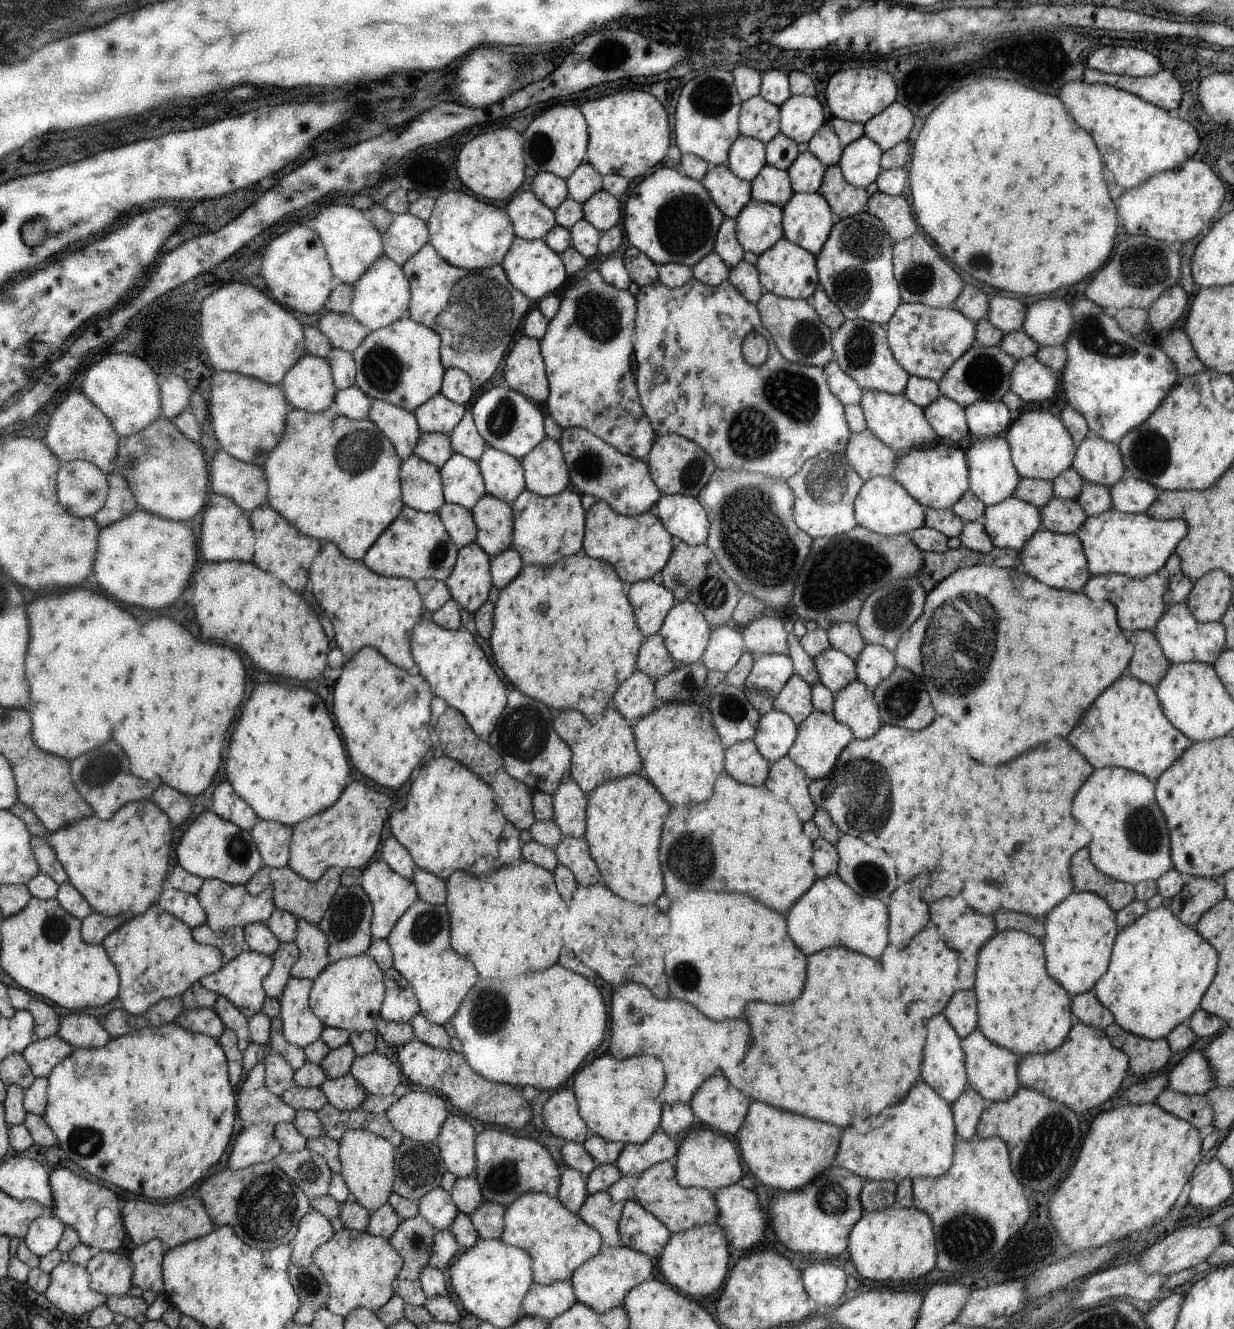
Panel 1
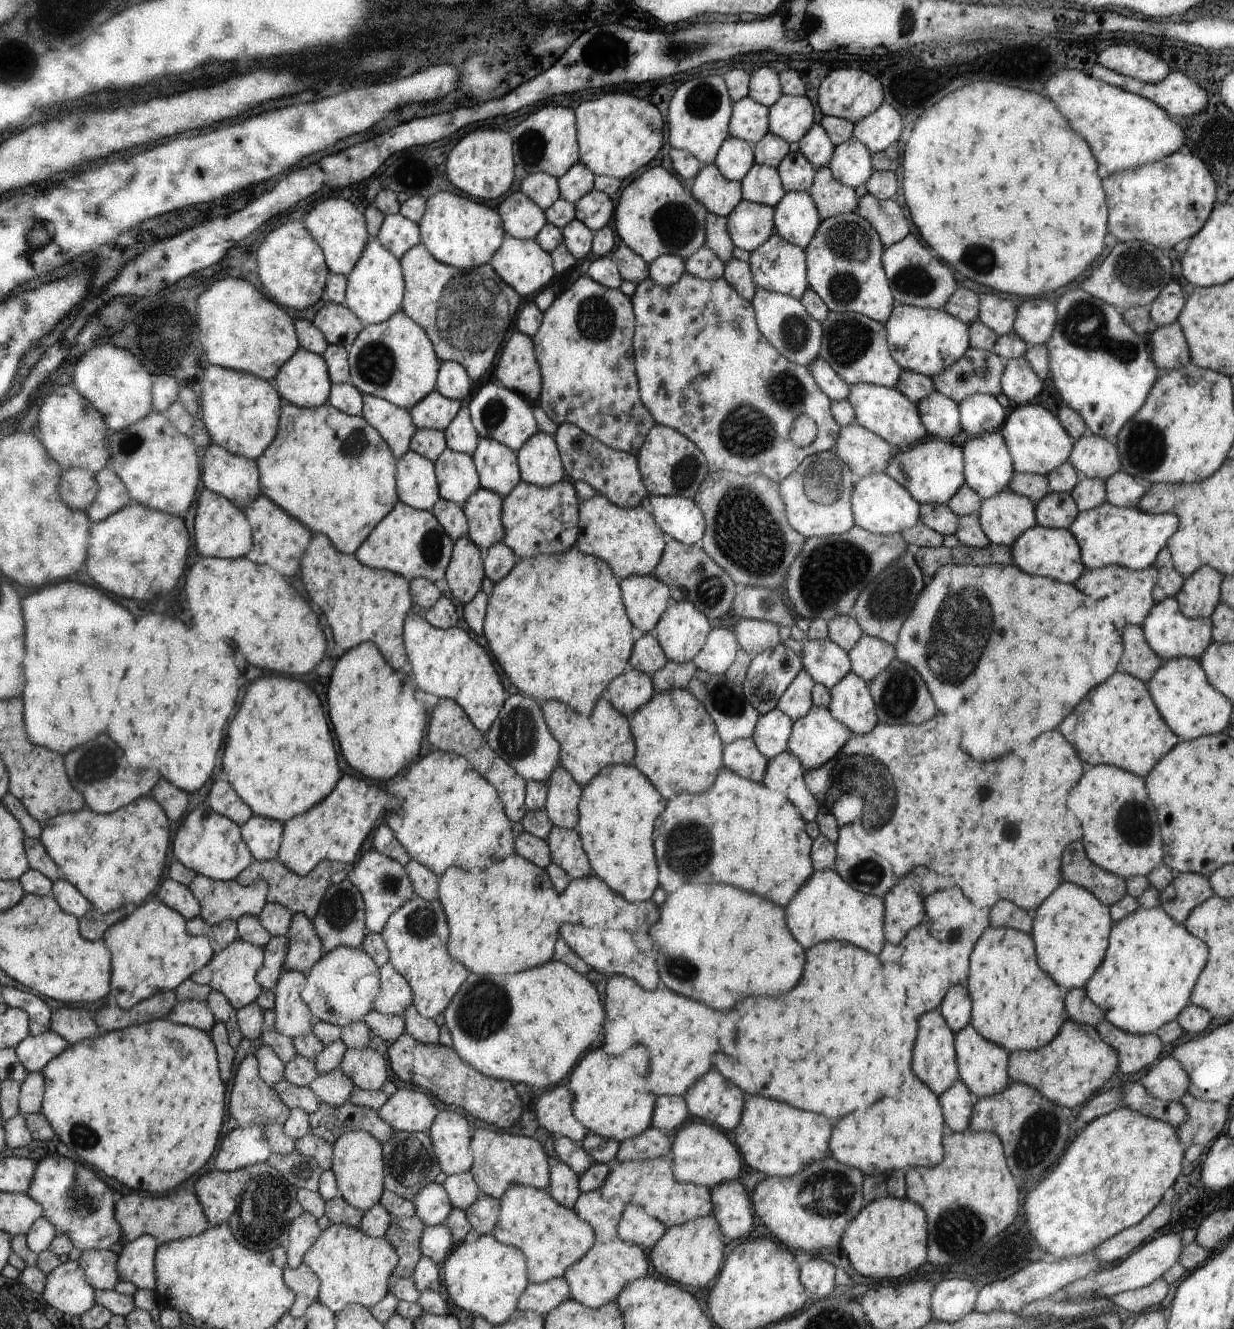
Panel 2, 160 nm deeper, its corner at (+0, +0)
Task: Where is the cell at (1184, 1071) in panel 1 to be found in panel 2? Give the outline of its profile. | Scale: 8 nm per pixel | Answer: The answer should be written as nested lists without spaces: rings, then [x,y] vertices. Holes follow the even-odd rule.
[[[1166,1056],[1139,1081],[1151,1097],[1172,1102],[1186,1094],[1189,1076],[1178,1061]]]

